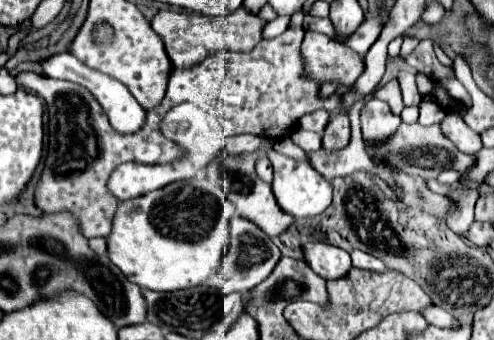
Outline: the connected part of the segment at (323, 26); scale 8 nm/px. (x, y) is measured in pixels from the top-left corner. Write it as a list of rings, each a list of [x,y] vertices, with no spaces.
[[[306,16],[304,18],[304,28],[306,30],[318,30],[318,32],[328,34],[328,36],[332,36],[336,40],[336,30],[334,30],[330,18],[312,18],[312,16]]]

